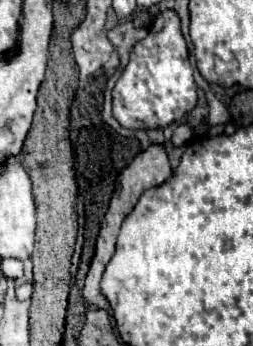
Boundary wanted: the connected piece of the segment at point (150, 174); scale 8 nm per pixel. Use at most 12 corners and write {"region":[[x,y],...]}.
{"region":[[149,145],[117,177],[83,297],[109,309],[99,283],[119,227],[141,193],[171,177],[163,145]]}

